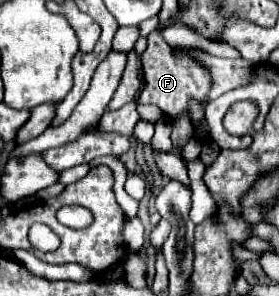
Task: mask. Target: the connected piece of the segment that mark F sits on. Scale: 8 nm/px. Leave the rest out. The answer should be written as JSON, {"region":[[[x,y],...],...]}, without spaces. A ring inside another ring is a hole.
{"region":[[[158,24],[158,28],[154,32],[150,32],[148,36],[148,48],[142,52],[142,66],[144,66],[144,90],[138,98],[138,104],[156,104],[164,116],[170,116],[170,120],[180,118],[182,114],[188,114],[190,122],[194,122],[192,112],[188,108],[190,100],[196,100],[198,104],[206,106],[208,104],[208,94],[212,88],[212,76],[208,74],[208,70],[196,62],[190,56],[190,48],[184,48],[180,56],[176,56],[172,52],[172,48],[166,44],[166,40],[162,38],[162,30],[168,24]]]}

